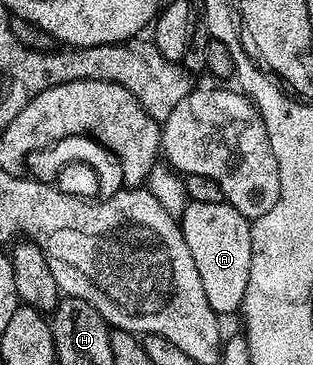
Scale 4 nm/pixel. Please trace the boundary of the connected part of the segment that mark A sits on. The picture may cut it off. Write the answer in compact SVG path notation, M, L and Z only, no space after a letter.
M189 203L179 216L183 241L187 241L187 249L191 249L191 258L199 269L199 278L203 281L203 293L207 293L207 305L219 317L225 317L232 311L240 312L245 302L247 281L251 277L251 223L239 213L239 209L230 203Z

